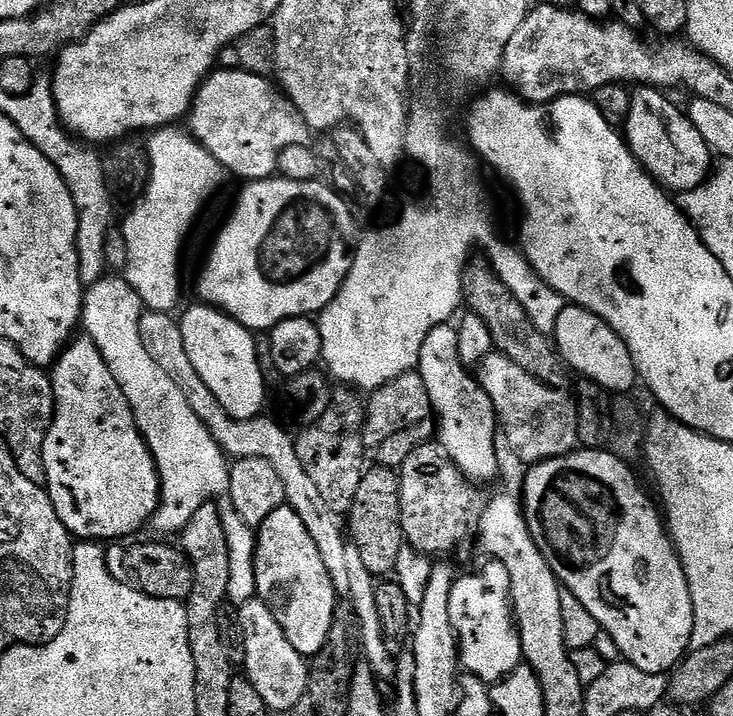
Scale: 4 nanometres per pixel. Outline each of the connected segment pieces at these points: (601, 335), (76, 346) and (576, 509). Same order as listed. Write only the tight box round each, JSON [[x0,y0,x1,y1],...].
[[554,306,638,392],[44,338,160,542],[522,450,694,674]]

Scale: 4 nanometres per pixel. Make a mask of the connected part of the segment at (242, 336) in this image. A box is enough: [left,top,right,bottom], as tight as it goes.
[178,302,264,420]

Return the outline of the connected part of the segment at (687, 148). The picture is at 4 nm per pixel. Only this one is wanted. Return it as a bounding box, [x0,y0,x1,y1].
[626,86,714,194]

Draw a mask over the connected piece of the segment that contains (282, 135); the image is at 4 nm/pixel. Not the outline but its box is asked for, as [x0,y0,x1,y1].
[186,70,309,182]

